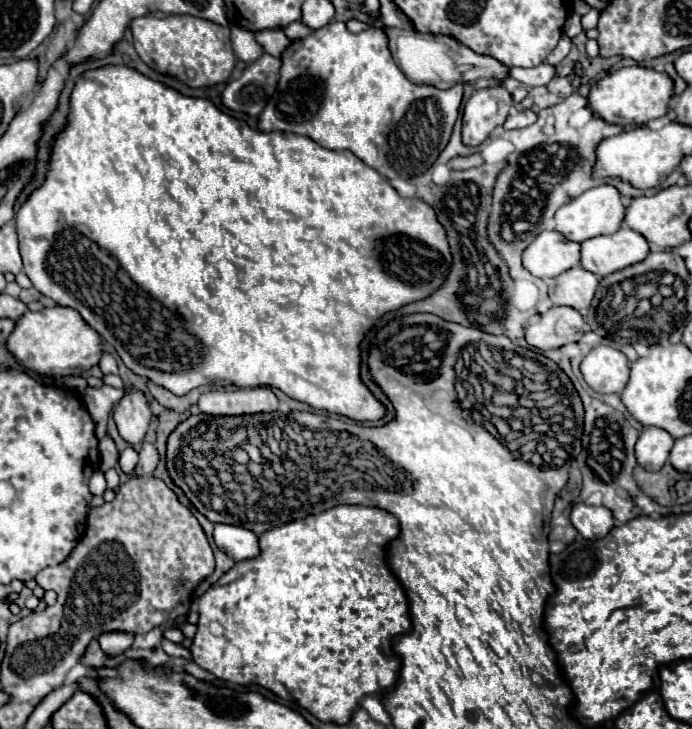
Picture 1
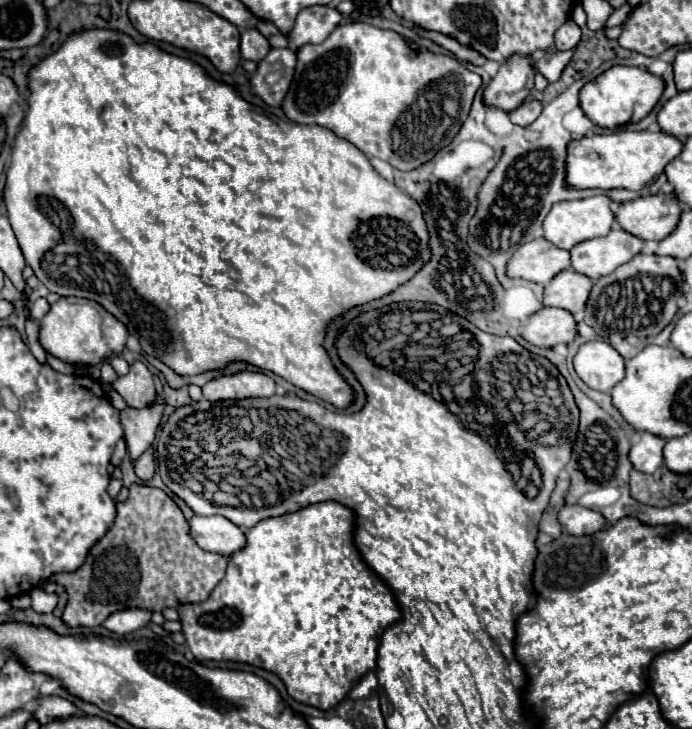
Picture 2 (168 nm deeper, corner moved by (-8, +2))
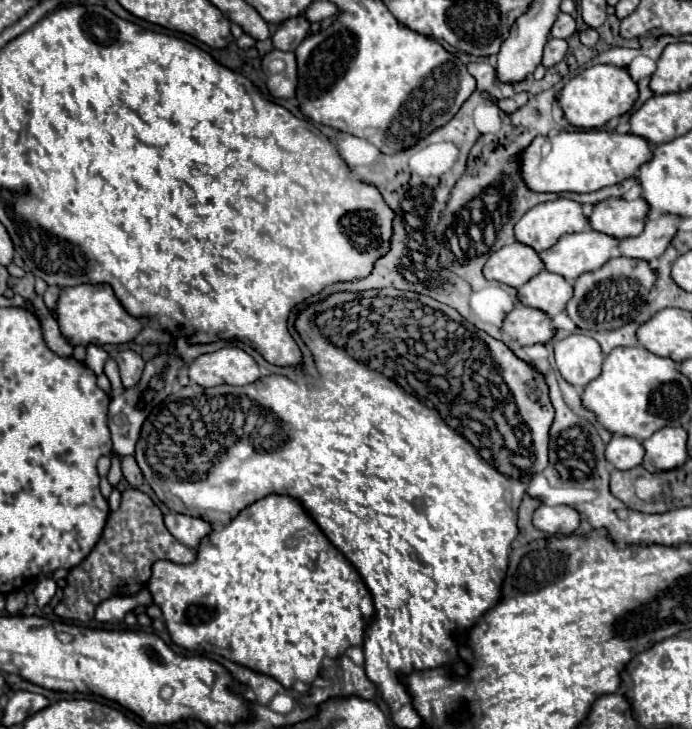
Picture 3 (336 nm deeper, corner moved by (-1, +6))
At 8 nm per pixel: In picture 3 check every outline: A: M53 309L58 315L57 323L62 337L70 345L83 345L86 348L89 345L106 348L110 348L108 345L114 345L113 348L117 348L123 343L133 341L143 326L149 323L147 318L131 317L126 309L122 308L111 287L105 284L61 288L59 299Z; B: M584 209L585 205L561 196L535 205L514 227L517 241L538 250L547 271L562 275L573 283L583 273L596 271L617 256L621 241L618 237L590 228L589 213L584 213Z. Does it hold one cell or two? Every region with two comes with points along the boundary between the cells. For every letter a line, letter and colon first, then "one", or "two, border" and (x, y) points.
A: one
B: two, border (591, 228), (567, 233), (552, 246), (544, 248), (539, 252)

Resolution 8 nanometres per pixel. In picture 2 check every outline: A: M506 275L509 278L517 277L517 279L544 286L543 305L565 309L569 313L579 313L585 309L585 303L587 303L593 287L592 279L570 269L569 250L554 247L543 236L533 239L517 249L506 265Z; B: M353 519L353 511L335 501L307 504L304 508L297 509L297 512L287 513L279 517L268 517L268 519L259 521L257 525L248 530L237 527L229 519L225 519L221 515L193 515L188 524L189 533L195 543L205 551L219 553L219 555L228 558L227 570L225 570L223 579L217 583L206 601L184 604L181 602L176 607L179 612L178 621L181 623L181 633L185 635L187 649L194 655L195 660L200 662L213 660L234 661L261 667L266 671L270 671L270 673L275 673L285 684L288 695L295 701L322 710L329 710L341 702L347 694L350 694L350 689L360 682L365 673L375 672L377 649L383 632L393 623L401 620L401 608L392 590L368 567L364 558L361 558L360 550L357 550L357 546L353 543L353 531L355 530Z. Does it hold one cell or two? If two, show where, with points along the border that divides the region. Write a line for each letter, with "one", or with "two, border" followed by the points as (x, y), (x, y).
A: two, border (569, 269), (564, 268), (543, 285)
B: two, border (244, 530), (244, 545), (227, 557)

